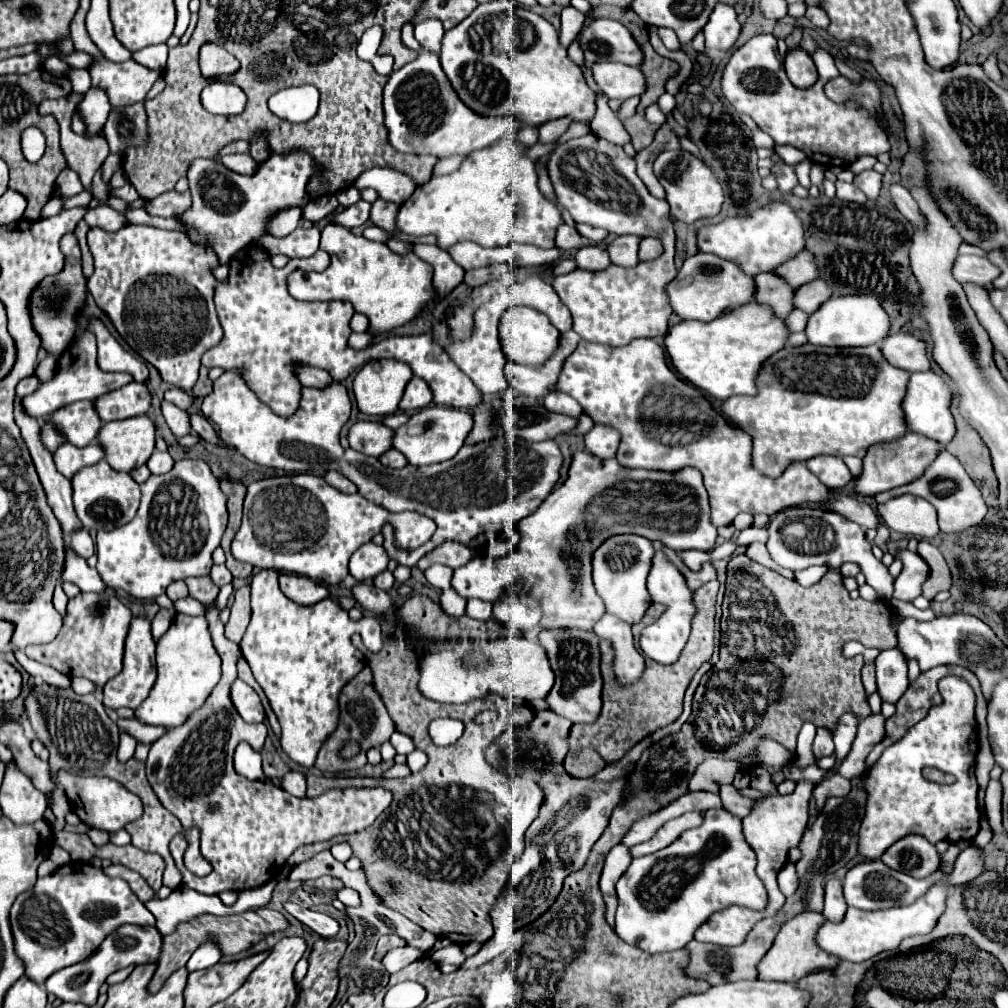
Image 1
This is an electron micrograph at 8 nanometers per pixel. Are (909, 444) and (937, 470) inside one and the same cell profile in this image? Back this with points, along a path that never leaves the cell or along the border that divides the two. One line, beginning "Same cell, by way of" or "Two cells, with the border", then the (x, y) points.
Two cells, with the border (881, 493), (915, 481), (928, 468), (929, 462), (932, 462), (936, 455), (945, 448)

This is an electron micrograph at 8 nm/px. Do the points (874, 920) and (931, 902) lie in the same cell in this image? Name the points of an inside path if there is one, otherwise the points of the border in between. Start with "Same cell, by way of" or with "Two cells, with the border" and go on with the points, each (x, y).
Same cell, by way of (930, 914)

